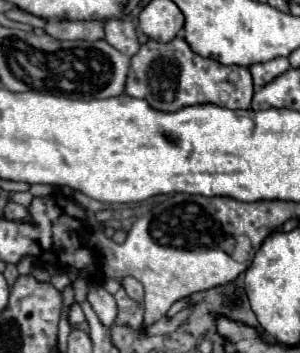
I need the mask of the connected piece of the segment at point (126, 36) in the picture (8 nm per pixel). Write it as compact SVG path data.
M110 19L104 23L104 31L106 41L118 51L124 51L124 55L132 57L140 49L136 27L128 19Z

